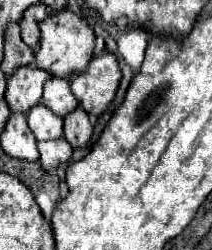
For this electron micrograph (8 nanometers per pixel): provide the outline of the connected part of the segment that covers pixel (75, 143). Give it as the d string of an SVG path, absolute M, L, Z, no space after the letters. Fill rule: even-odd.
M77 107L75 113L71 113L71 115L65 117L63 133L65 133L63 137L69 141L69 145L73 149L81 149L81 147L89 145L91 135L93 135L93 127L89 123L87 113L81 107Z

